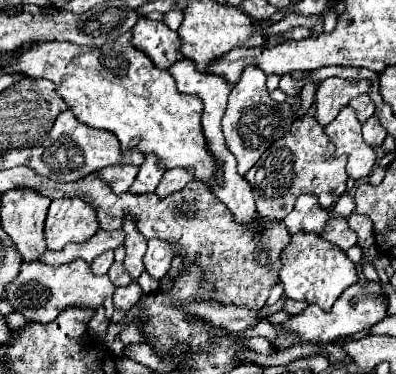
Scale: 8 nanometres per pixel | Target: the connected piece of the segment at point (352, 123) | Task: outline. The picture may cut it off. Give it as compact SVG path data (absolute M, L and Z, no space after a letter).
M353 107L341 109L339 117L323 127L325 135L335 143L339 155L347 155L347 173L351 179L359 181L367 177L377 161L377 155L371 145L361 137L361 123L355 117Z

